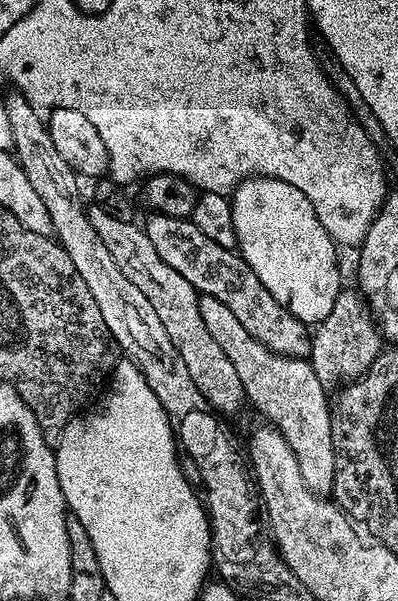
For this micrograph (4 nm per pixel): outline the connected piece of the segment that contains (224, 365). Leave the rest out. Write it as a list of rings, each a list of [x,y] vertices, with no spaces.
[[[97,205],[91,206],[89,212],[92,229],[96,229],[100,241],[104,241],[104,246],[108,248],[108,253],[112,253],[116,265],[120,265],[124,277],[128,277],[132,285],[137,285],[140,293],[148,297],[152,309],[156,309],[168,338],[172,340],[172,345],[176,345],[176,353],[180,353],[180,358],[184,360],[184,369],[191,385],[199,396],[202,394],[206,398],[205,406],[222,417],[236,414],[242,406],[245,408],[248,400],[244,385],[240,385],[240,376],[232,361],[228,361],[224,349],[220,349],[212,333],[208,333],[208,325],[204,325],[198,290],[184,281],[184,277],[180,277],[180,273],[176,273],[176,269],[172,269],[160,253],[156,253],[152,241],[148,241],[145,230],[137,222],[116,221],[112,213]]]

